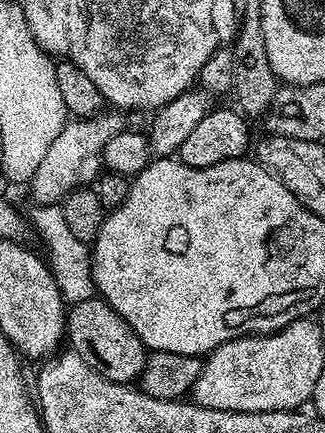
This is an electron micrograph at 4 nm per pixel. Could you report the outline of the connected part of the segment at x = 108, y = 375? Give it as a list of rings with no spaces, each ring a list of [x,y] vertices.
[[[95,297],[73,304],[66,312],[66,333],[69,350],[75,351],[100,377],[104,377],[113,383],[133,384],[141,380],[142,370],[146,368],[146,356],[148,348],[142,343],[142,338],[137,335],[108,305],[105,299]]]

